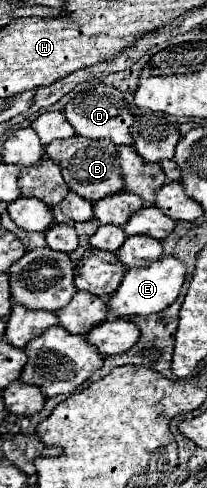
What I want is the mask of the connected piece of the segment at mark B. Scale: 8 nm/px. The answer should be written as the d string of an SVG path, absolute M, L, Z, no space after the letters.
M73 136L67 140L55 140L49 146L45 146L45 154L59 164L61 174L67 182L67 186L81 194L81 198L87 198L91 202L97 202L99 198L105 198L109 194L115 194L123 188L121 184L121 170L119 170L119 156L117 146L107 140L91 140L83 136Z

